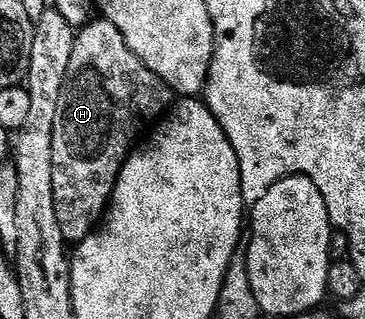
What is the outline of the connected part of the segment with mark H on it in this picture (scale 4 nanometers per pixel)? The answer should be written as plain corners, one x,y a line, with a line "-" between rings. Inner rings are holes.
97,17
89,21
87,26
76,30
70,64
58,92
52,128
52,204
65,243
79,244
95,231
109,205
112,189
116,187
124,161
141,137
140,129
155,123
173,102
174,95
165,82
150,72
150,68
146,68
146,64
142,64
134,52
130,52
118,28
114,28
107,18

